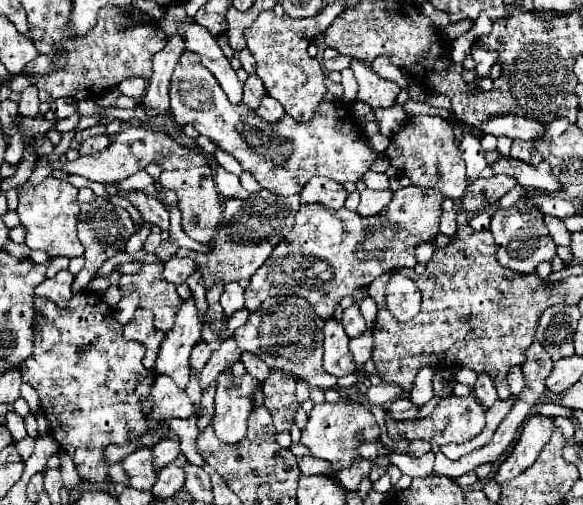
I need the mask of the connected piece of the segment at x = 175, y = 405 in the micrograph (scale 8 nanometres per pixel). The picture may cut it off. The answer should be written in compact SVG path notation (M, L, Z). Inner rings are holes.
M168 375L156 377L150 395L140 397L140 405L146 419L154 419L158 423L166 419L174 419L174 417L190 417L190 415L202 413L188 399L186 391L180 391L178 385Z

